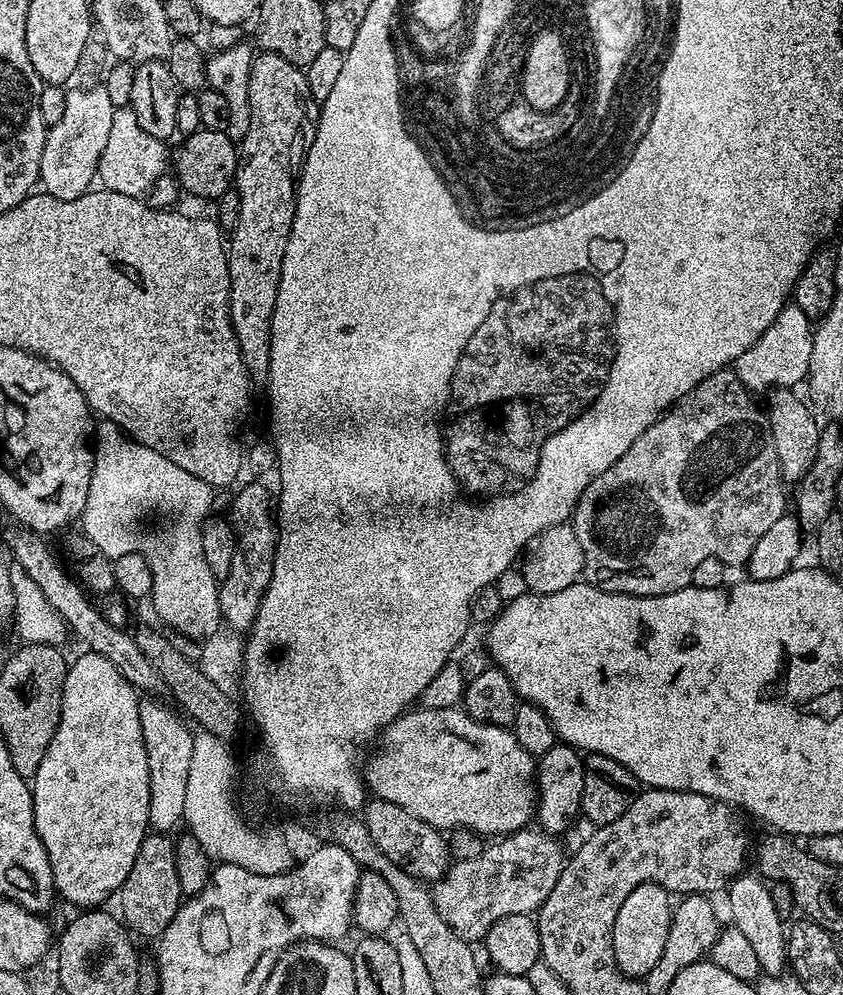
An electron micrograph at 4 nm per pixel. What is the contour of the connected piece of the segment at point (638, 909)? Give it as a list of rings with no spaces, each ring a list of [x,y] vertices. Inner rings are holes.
[[[648,881],[635,887],[622,902],[612,923],[615,964],[624,976],[644,978],[664,952],[674,908],[667,892],[659,884],[657,881]]]

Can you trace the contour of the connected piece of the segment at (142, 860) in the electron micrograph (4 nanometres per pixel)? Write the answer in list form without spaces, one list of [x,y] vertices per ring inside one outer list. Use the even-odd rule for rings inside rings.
[[[149,834],[145,836],[138,850],[138,858],[134,858],[134,866],[130,866],[130,874],[126,874],[126,882],[120,887],[119,900],[121,912],[119,915],[123,923],[137,937],[140,935],[159,938],[166,930],[166,926],[174,922],[174,914],[178,914],[182,903],[182,893],[178,882],[176,846],[171,835]]]

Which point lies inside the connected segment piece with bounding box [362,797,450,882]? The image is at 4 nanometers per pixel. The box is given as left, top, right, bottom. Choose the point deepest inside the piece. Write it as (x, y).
(414, 846)

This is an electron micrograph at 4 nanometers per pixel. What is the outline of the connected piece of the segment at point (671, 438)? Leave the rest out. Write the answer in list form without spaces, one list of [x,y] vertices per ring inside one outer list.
[[[721,370],[710,374],[690,394],[686,394],[676,404],[672,405],[668,411],[662,413],[652,425],[638,438],[634,438],[634,446],[610,466],[602,474],[598,474],[586,486],[586,490],[580,495],[580,501],[576,503],[576,508],[572,512],[570,521],[574,534],[578,534],[578,543],[582,545],[582,558],[584,559],[583,579],[587,583],[593,584],[595,588],[601,588],[604,592],[625,592],[628,596],[661,596],[677,592],[689,587],[692,571],[699,566],[703,560],[708,560],[713,556],[716,560],[721,560],[724,564],[747,565],[750,554],[754,554],[754,546],[758,546],[758,538],[778,522],[778,518],[786,515],[784,508],[784,488],[785,481],[780,478],[780,467],[778,466],[778,454],[774,454],[774,442],[772,435],[768,432],[768,421],[765,413],[756,409],[756,404],[752,400],[747,388],[744,387],[737,377],[735,371]]]

